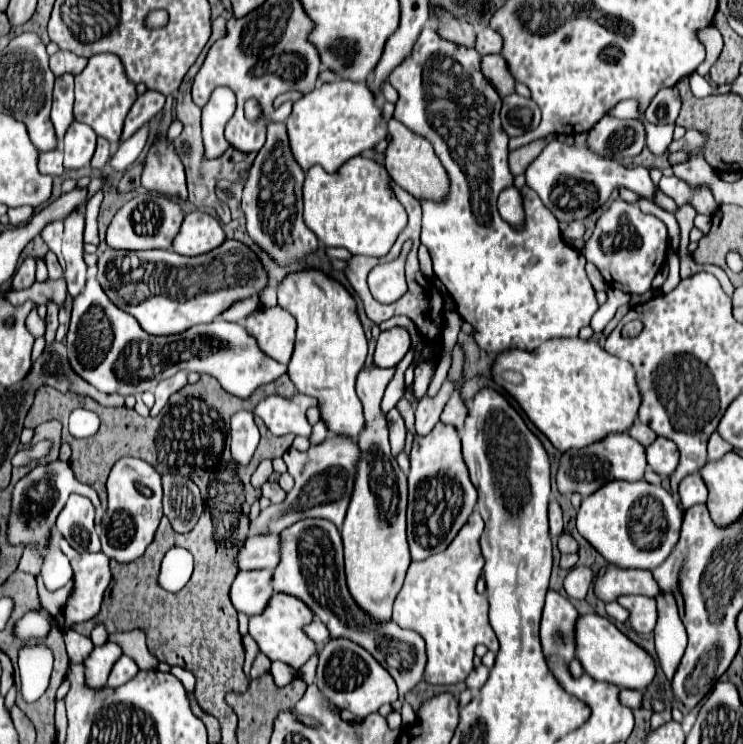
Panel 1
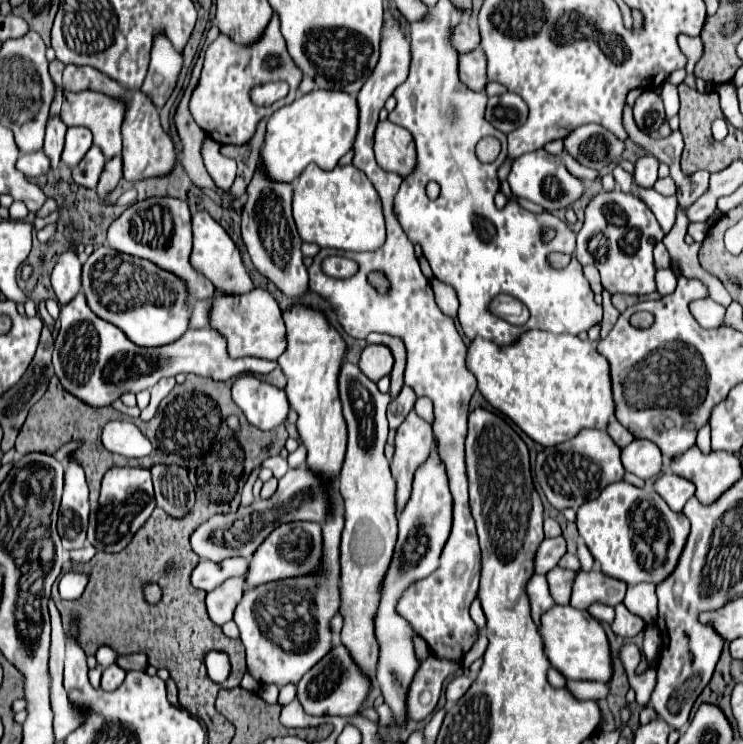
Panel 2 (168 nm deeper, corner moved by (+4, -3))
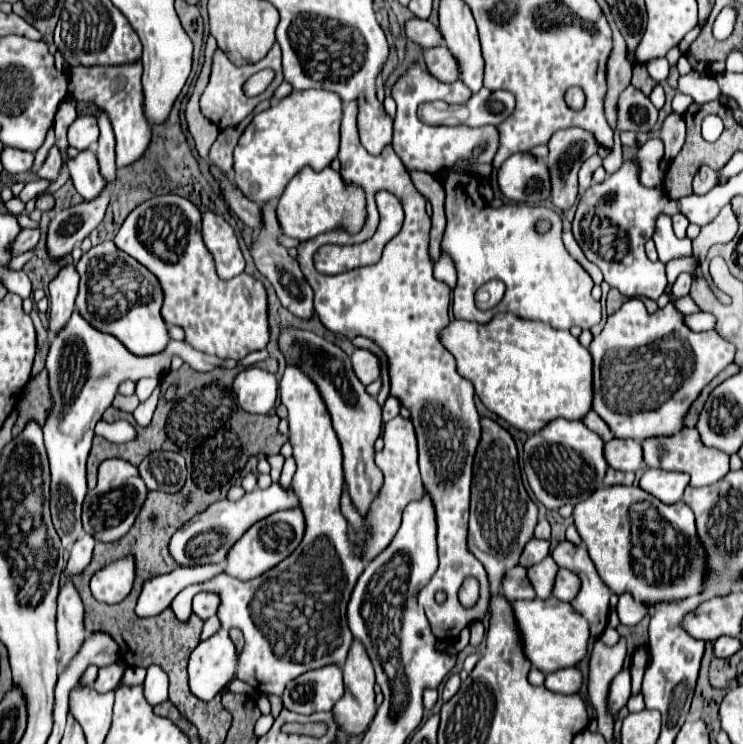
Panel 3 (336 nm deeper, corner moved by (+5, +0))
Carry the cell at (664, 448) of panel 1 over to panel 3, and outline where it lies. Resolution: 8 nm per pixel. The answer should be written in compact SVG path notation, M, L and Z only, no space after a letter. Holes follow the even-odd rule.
M611 439L603 451L607 465L617 471L637 471L643 465L641 443L633 439Z

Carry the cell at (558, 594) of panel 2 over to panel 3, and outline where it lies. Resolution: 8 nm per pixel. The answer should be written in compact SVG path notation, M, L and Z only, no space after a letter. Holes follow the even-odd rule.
M545 557L543 561L539 561L537 565L531 565L527 569L529 575L529 583L533 583L533 589L537 593L539 599L547 599L551 597L551 589L553 589L553 579L557 573L557 563L551 557Z

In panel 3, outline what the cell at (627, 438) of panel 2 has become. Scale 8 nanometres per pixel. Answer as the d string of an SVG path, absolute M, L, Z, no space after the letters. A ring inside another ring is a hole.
M589 411L589 415L585 415L585 419L581 419L581 423L585 423L585 427L589 427L593 433L597 433L603 441L611 441L613 439L611 429L605 425L605 421L595 411Z

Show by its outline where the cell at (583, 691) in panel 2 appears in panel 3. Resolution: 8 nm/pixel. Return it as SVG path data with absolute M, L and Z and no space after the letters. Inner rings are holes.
M565 667L565 669L561 669L561 671L547 673L543 685L545 685L549 691L569 695L569 693L577 693L577 691L579 691L581 681L583 681L583 677L581 677L579 669L575 669L575 667Z

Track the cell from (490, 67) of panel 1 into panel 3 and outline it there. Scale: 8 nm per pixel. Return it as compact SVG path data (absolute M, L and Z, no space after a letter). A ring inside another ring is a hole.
M439 43L437 47L431 47L431 49L423 49L423 61L425 61L425 67L429 69L429 73L433 77L437 77L439 81L443 81L443 83L457 81L459 65L443 43Z

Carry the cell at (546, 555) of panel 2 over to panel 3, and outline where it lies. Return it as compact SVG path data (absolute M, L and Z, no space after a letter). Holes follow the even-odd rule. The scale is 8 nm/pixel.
M531 539L527 545L525 545L525 549L523 549L523 553L521 553L523 557L521 557L521 565L523 567L531 567L533 563L539 563L541 559L545 559L547 555L549 555L549 541L539 541L539 539Z

